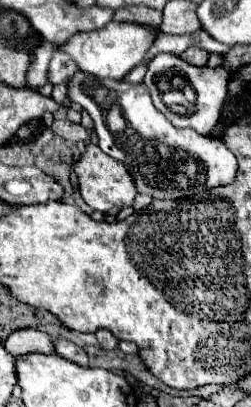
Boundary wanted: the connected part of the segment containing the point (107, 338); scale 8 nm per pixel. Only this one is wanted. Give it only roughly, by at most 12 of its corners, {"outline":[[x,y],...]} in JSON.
{"outline":[[106,329],[96,331],[98,345],[106,351],[118,347],[116,339]]}

